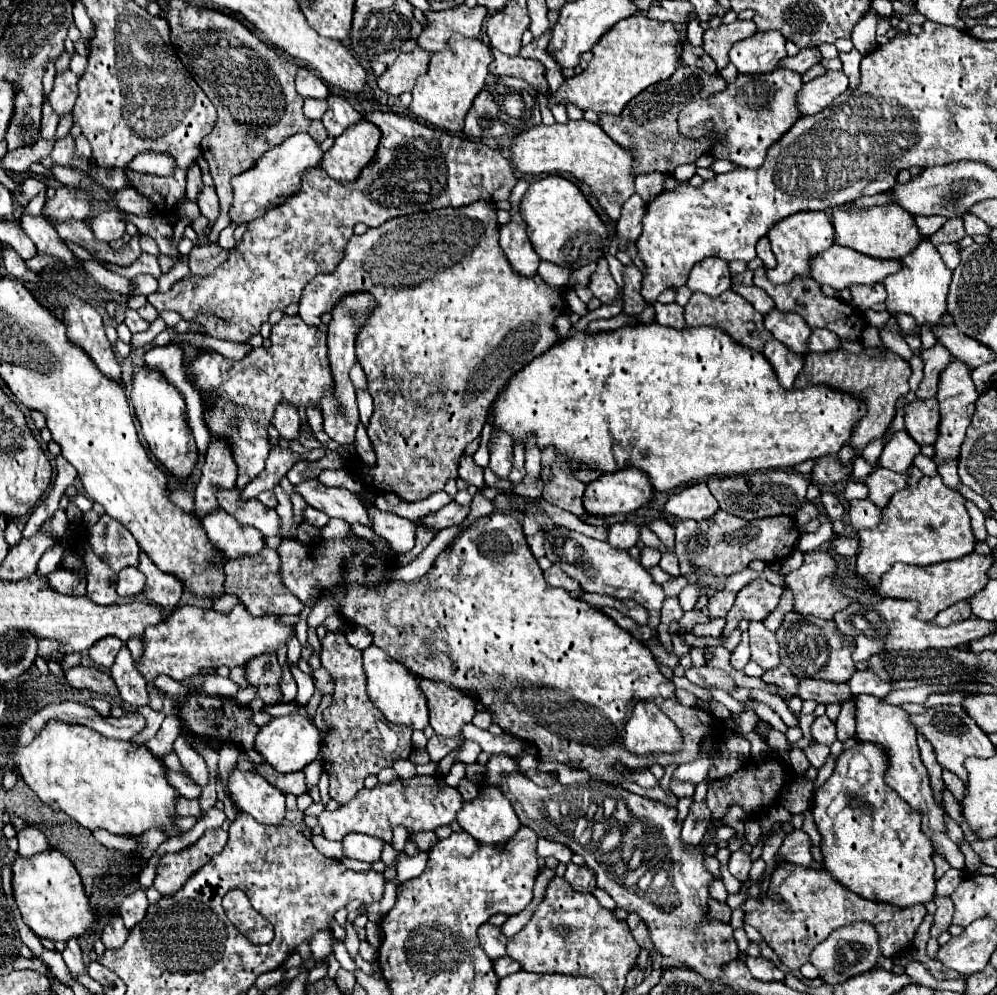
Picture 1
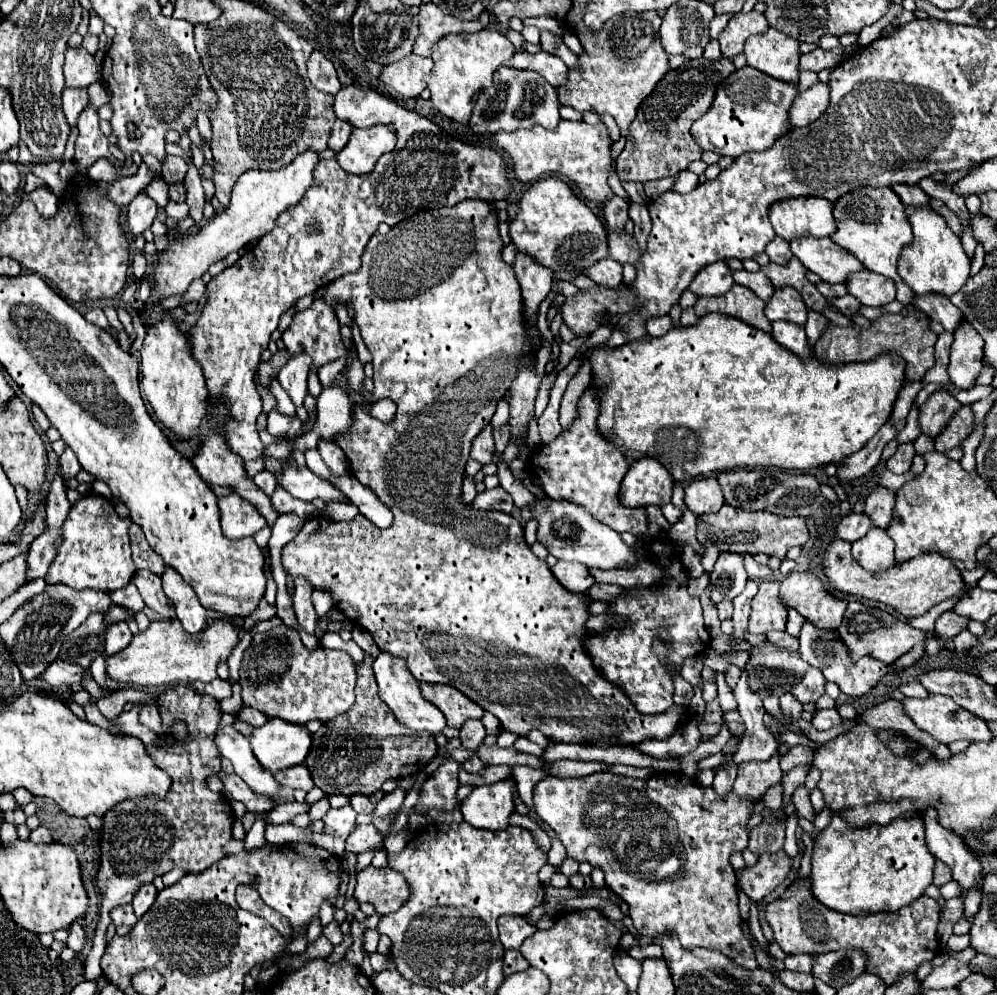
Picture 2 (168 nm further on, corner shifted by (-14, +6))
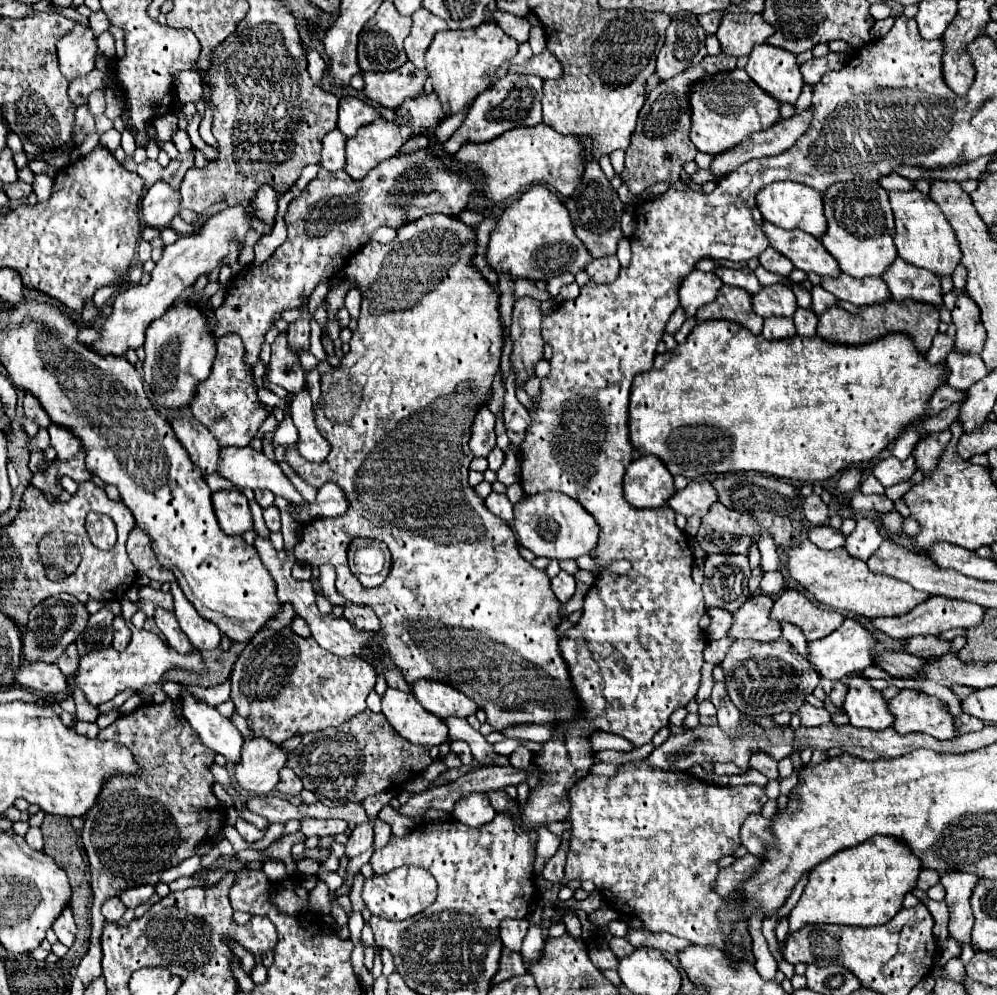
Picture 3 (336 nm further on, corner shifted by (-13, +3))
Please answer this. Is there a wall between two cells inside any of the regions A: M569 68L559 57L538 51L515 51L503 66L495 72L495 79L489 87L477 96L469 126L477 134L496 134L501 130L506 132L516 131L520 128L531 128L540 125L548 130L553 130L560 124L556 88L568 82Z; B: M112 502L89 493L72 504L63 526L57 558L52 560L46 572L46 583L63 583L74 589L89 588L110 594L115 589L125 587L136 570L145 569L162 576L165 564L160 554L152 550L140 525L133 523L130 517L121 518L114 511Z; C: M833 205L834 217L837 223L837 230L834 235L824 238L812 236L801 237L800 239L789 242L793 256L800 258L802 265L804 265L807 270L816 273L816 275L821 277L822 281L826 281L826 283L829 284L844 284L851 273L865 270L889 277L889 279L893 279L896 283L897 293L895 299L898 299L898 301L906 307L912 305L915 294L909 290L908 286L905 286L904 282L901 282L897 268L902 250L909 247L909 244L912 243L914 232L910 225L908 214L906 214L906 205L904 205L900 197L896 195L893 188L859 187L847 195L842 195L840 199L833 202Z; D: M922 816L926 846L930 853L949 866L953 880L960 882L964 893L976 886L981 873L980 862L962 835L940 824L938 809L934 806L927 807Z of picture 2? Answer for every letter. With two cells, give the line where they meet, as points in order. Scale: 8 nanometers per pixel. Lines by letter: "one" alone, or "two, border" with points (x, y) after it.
A: two, border (504, 65), (533, 70), (543, 76), (555, 88)
B: two, border (132, 522), (127, 528), (127, 534), (131, 560), (137, 569)
C: two, border (829, 238), (840, 246), (844, 246), (858, 259), (865, 269)
D: one

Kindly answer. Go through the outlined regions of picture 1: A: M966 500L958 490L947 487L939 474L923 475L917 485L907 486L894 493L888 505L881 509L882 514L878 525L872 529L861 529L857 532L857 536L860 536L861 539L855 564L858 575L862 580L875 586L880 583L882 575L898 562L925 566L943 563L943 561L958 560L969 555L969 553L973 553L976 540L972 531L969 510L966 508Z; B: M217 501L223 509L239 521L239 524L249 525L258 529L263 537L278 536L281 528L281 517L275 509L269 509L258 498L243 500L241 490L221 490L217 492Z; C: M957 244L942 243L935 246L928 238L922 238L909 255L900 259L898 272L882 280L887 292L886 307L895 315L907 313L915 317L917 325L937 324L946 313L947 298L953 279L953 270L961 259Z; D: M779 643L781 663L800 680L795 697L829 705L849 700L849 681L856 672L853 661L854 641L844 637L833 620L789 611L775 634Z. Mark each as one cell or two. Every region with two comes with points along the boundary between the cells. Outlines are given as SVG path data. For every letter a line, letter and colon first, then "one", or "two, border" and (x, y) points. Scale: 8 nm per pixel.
A: one
B: one
C: two, border (936, 246), (935, 248), (941, 259), (952, 271)
D: two, border (800, 680), (817, 678), (837, 683), (848, 682)

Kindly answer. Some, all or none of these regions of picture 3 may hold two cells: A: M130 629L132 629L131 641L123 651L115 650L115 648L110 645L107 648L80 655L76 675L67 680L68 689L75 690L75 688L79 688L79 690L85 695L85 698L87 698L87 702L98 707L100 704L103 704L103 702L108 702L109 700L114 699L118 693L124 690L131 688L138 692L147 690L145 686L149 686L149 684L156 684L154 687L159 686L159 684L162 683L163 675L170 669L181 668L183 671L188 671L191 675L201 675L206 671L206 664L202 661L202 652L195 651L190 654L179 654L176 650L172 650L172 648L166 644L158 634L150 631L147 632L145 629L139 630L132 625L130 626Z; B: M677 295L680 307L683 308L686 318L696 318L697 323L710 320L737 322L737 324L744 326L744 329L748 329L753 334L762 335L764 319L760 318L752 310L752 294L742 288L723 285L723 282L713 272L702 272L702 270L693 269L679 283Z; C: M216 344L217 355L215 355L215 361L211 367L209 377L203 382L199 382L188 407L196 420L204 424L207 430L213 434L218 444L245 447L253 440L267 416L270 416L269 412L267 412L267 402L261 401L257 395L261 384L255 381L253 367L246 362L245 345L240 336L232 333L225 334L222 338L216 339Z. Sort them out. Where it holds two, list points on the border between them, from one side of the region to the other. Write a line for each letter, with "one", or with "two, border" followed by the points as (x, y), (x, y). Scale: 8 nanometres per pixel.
A: one
B: two, border (722, 284), (718, 288), (716, 297), (703, 305), (697, 311), (695, 317)
C: one

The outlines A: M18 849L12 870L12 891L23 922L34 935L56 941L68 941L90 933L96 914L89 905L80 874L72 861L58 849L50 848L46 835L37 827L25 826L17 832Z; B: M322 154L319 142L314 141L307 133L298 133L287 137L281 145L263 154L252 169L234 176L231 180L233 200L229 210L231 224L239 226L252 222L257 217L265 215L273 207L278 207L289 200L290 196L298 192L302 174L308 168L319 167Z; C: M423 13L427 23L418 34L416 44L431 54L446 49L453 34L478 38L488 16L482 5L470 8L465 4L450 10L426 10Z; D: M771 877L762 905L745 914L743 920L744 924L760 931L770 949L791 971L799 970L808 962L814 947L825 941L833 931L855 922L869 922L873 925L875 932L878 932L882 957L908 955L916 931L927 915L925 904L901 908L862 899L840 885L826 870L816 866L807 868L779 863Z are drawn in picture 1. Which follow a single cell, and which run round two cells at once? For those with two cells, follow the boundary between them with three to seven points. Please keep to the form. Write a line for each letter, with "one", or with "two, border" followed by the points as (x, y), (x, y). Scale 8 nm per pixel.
A: two, border (51, 849), (44, 849), (30, 855), (15, 855)
B: one
C: one
D: one

